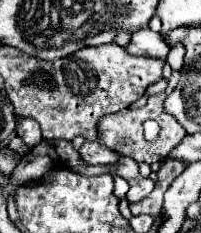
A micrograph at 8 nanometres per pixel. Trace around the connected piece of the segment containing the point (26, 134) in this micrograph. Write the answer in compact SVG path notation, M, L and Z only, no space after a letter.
M19 119L17 135L25 141L25 145L37 145L41 141L41 127L35 123L35 119Z

